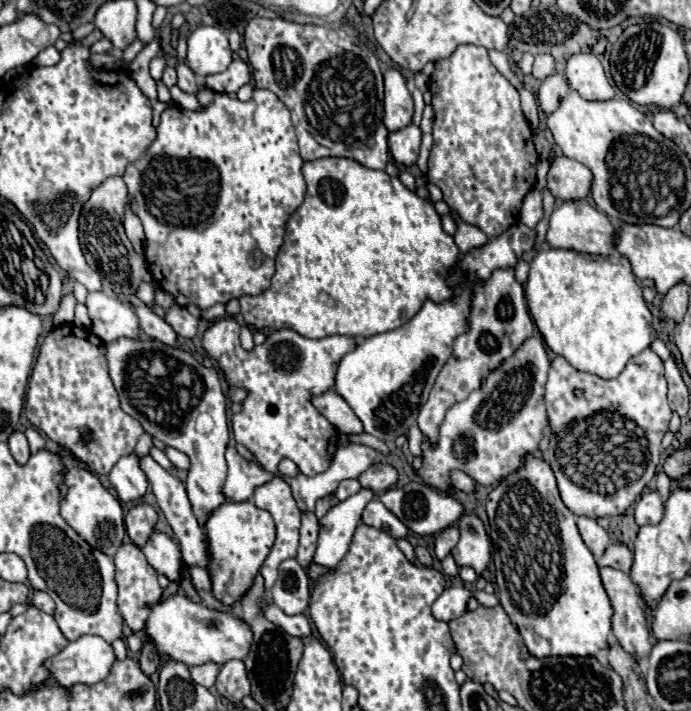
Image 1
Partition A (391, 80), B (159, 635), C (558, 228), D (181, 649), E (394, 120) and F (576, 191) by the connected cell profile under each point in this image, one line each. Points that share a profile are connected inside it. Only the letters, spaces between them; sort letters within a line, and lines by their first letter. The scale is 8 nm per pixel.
A E
B D
C
F

